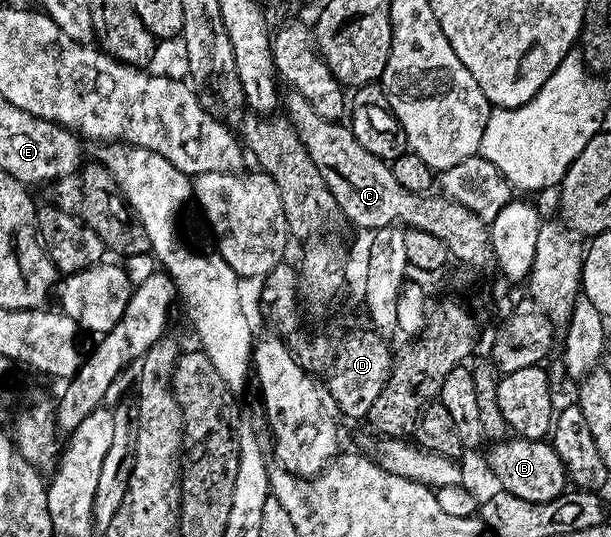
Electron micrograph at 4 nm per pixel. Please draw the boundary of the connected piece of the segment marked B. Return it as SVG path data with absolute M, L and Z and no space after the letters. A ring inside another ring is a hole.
M509 436L500 439L488 453L488 469L496 476L501 490L530 503L546 503L560 497L569 488L568 473L564 470L558 451L547 440L527 441L525 437Z

